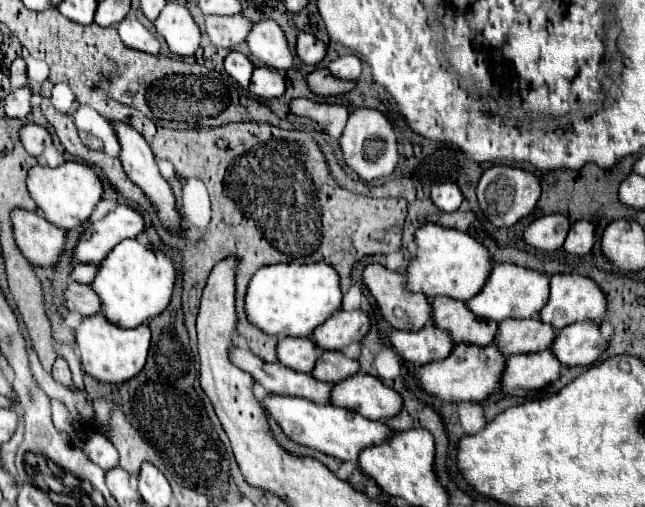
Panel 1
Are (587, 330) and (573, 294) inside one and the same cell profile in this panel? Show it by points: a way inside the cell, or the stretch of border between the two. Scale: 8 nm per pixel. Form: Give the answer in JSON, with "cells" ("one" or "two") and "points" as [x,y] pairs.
{"cells":"two","points":[[557,330],[562,330],[564,329],[564,327],[573,325],[574,323],[580,321],[592,320],[600,323]]}

